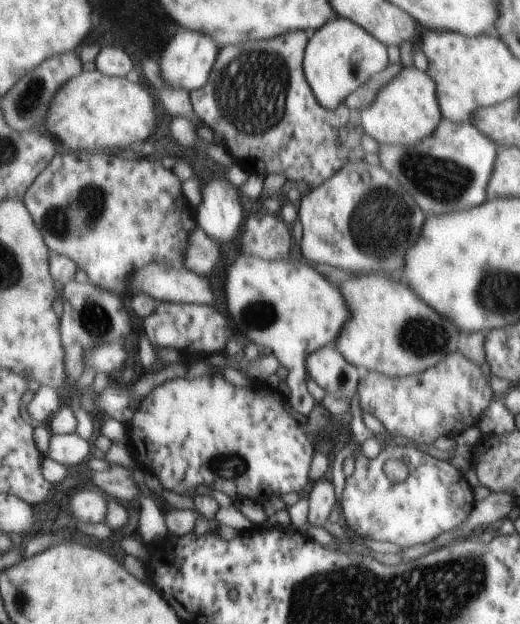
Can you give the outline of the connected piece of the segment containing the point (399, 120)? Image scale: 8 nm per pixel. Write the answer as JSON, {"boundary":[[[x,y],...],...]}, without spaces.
{"boundary":[[[389,64],[388,67],[374,73],[370,84],[364,86],[372,92],[371,105],[359,112],[360,127],[377,143],[412,146],[429,138],[442,120],[436,102],[434,83],[426,72],[415,67],[402,68],[401,64]]]}

